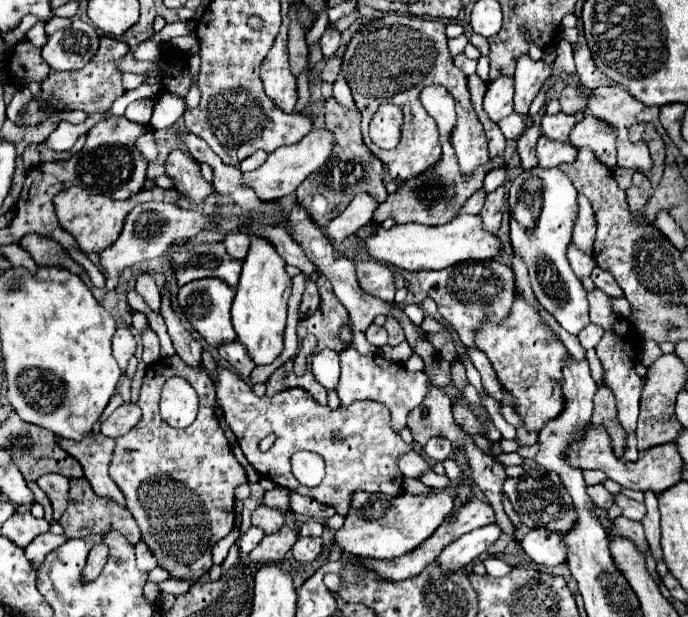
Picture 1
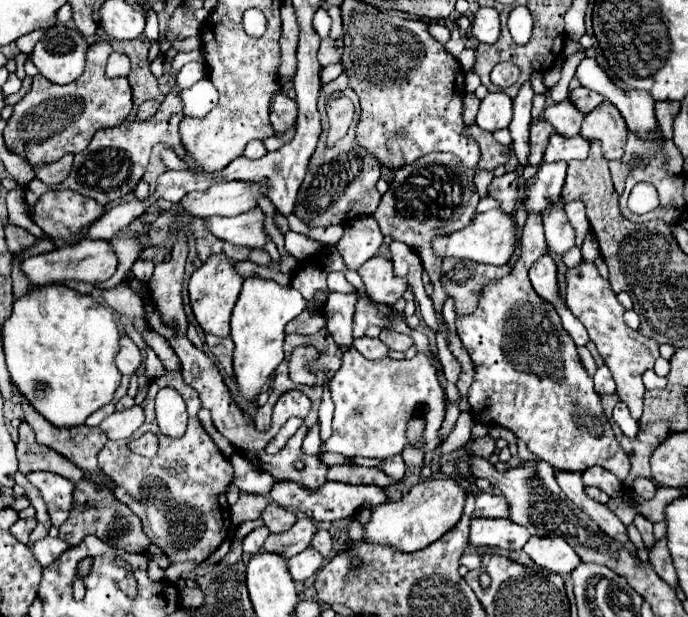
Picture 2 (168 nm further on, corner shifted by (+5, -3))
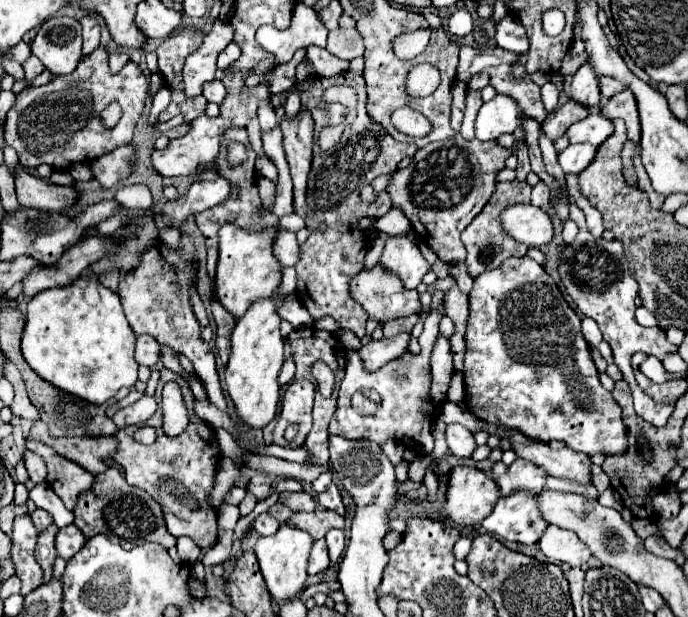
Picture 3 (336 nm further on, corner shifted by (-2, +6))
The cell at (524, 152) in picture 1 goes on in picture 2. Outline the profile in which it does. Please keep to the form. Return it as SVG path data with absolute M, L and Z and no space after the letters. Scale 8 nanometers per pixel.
M535 120L531 124L531 156L529 164L541 164L545 148L549 144L549 136L555 132L555 128L545 120Z

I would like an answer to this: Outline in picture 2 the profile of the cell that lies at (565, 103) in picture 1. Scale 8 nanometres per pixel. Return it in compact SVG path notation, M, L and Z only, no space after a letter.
M579 86L579 88L575 88L575 90L571 90L569 92L569 98L577 104L577 108L581 108L581 112L591 112L595 106L599 106L605 98L601 96L601 94L597 94L597 92L593 92L593 90L587 90L587 88L583 88L583 86Z

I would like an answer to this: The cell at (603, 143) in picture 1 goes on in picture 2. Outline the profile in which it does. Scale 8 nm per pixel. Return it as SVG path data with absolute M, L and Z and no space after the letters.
M605 100L585 116L581 136L587 140L601 140L603 156L607 160L621 160L627 142L627 126L621 112Z

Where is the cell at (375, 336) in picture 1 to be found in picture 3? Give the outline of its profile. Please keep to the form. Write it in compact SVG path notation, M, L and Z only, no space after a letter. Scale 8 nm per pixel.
M400 333L392 339L384 337L380 341L370 341L370 343L362 345L358 353L360 353L366 369L374 371L374 369L386 365L388 361L400 357L408 349L408 339L410 339L408 333Z

